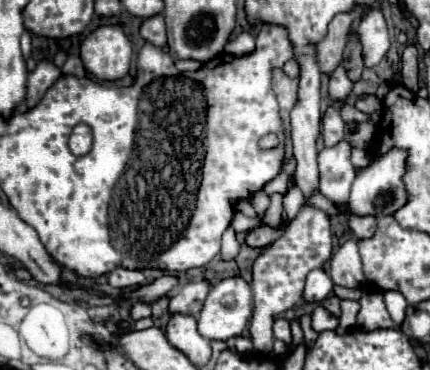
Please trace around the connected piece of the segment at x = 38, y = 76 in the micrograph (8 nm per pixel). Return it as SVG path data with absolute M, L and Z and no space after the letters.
M40 61L36 69L28 77L28 93L26 93L26 105L34 107L42 95L54 85L54 81L62 75L62 71L52 61Z

